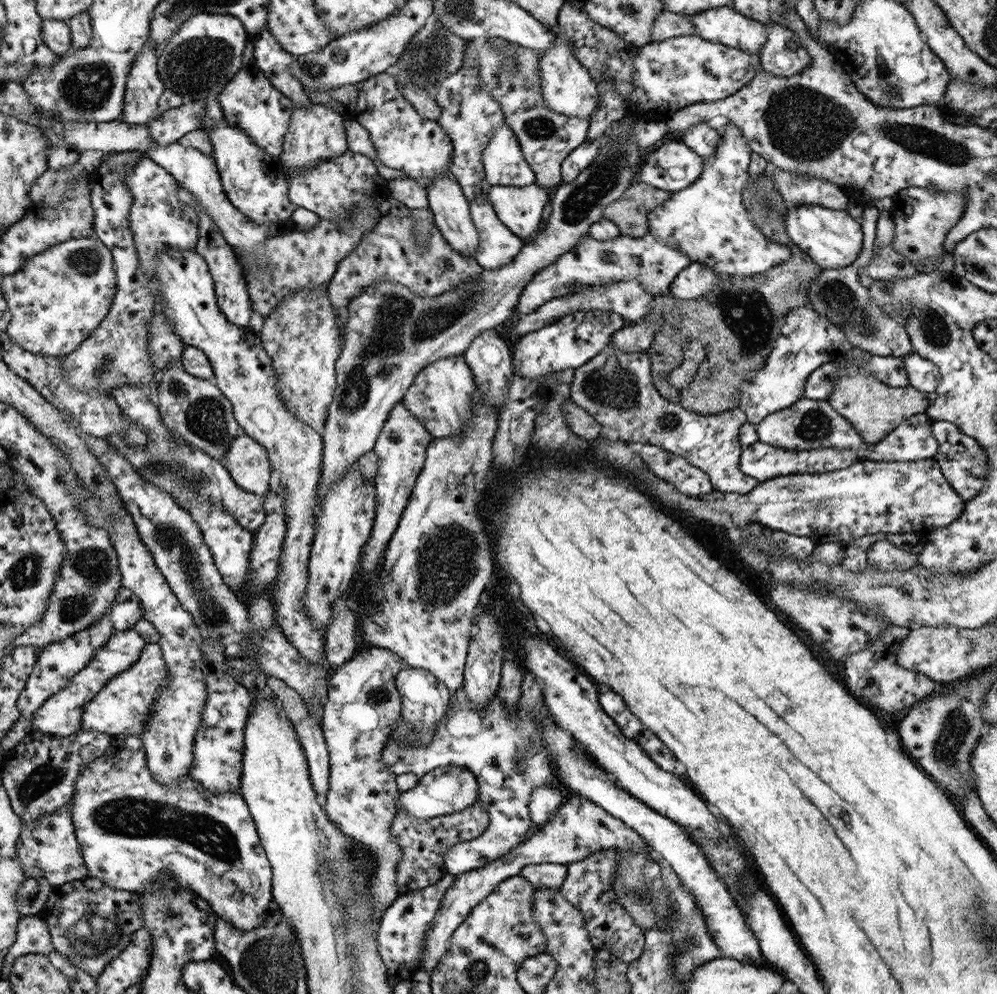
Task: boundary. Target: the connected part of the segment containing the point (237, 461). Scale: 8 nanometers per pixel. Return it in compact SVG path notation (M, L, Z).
M241 433L229 446L223 464L237 484L265 500L270 490L271 463L263 445Z

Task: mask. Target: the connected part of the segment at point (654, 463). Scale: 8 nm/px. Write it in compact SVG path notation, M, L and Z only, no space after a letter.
M646 444L639 452L640 460L658 478L667 480L670 488L687 497L700 497L714 491L709 476L692 466L683 456Z

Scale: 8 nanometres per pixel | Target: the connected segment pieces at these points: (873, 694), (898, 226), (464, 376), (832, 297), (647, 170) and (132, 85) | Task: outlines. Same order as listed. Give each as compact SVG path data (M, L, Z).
M890 626L880 633L879 639L873 642L870 648L845 659L844 674L846 674L848 692L877 713L881 710L890 714L901 712L933 691L935 682L924 676L923 672L898 666L896 653L909 631L908 627Z
M910 187L892 196L893 221L895 223L895 234L892 247L896 252L902 253L920 273L933 273L940 271L934 265L928 264L926 258L941 256L946 250L943 242L947 232L960 220L967 203L965 192L944 192L930 190L929 188Z
M456 355L424 367L412 381L400 404L404 404L434 440L464 435L472 423L473 406L477 400L479 393L471 369L462 355Z
M852 266L824 269L821 275L808 287L809 307L816 314L826 316L834 326L842 328L847 341L864 352L877 356L892 356L906 358L913 354L913 346L904 325L898 324L888 317L878 305L872 303L870 291L862 287L858 279L859 270Z
M672 141L644 154L636 182L674 193L688 188L703 171L703 158L681 141Z
M148 42L135 57L135 62L130 72L130 78L127 80L122 122L146 126L148 120L160 113L158 103L166 85L159 76L157 64L158 56L159 54L157 50L155 50L155 46L153 46L151 42Z

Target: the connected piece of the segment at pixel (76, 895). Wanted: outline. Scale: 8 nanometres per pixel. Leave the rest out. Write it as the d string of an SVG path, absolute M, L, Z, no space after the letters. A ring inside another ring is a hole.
M92 878L73 880L63 884L48 895L41 918L51 929L56 951L97 978L129 943L131 936L143 928L144 913L140 913L139 896L126 889L115 889L104 881Z

